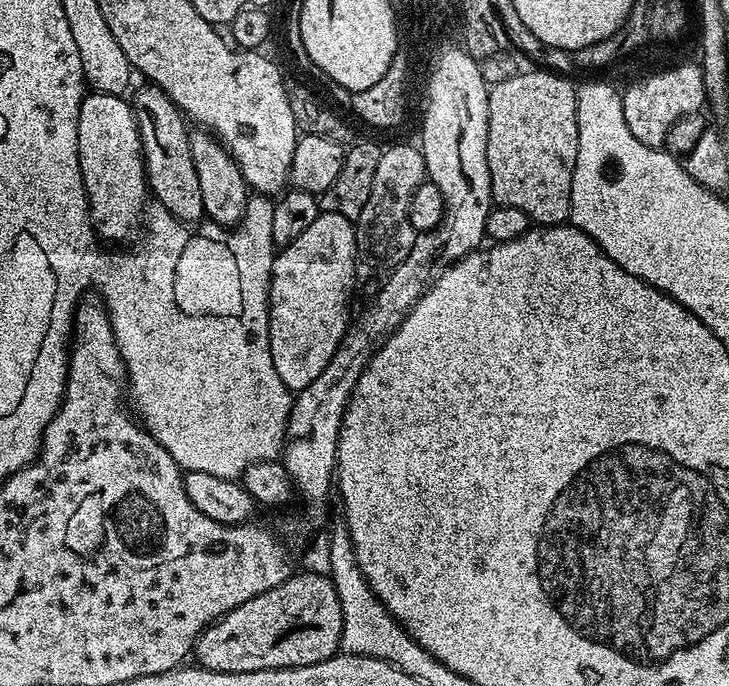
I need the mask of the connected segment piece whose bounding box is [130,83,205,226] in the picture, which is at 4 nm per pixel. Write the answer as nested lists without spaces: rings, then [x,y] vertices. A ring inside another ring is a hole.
[[[145,83],[144,88],[140,88],[136,92],[136,97],[131,97],[130,103],[136,113],[136,125],[140,131],[140,141],[142,142],[142,150],[144,151],[144,175],[148,181],[148,191],[154,197],[155,203],[161,204],[164,209],[169,212],[174,219],[179,220],[181,224],[186,224],[189,226],[196,226],[199,220],[203,221],[205,219],[204,206],[202,204],[202,189],[201,184],[198,183],[198,170],[194,168],[194,154],[190,154],[190,124],[186,119],[180,108],[172,101],[168,95],[160,89],[156,84]]]

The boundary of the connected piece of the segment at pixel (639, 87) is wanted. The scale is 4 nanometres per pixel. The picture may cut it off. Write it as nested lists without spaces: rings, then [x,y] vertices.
[[[699,63],[680,64],[634,81],[621,93],[623,118],[634,138],[643,145],[659,148],[668,136],[669,126],[690,113],[700,112],[707,103],[703,70]]]

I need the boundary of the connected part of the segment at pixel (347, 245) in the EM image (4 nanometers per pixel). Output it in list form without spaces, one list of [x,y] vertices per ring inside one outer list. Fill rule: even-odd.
[[[321,211],[320,215],[315,218],[306,230],[299,234],[298,238],[290,242],[289,245],[281,247],[276,254],[276,260],[272,263],[272,277],[268,283],[268,325],[270,326],[270,354],[274,358],[274,370],[278,370],[278,378],[282,378],[282,382],[287,386],[289,392],[295,394],[301,392],[306,386],[310,386],[310,382],[314,382],[314,378],[318,378],[318,374],[322,374],[322,370],[326,370],[330,358],[334,358],[334,354],[338,350],[338,346],[344,337],[344,331],[350,323],[350,315],[348,316],[348,303],[352,300],[352,287],[356,284],[356,262],[358,263],[358,255],[356,249],[356,225],[353,221],[347,220],[342,214],[337,212]]]

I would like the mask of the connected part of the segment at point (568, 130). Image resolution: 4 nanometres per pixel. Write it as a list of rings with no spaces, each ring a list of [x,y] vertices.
[[[533,70],[530,74],[521,74],[519,78],[510,78],[506,82],[498,82],[491,85],[489,96],[489,134],[486,137],[486,159],[489,162],[490,186],[492,198],[496,204],[514,206],[526,214],[529,221],[540,226],[565,223],[572,215],[572,179],[574,178],[574,166],[578,158],[578,114],[576,113],[576,89],[575,83],[567,80],[567,75],[557,74],[552,70]]]

